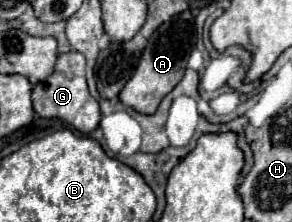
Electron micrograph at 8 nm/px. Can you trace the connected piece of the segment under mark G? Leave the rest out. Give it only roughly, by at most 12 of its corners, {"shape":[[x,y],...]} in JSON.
{"shape":[[80,52],[32,88],[34,112],[82,134],[100,122]]}

